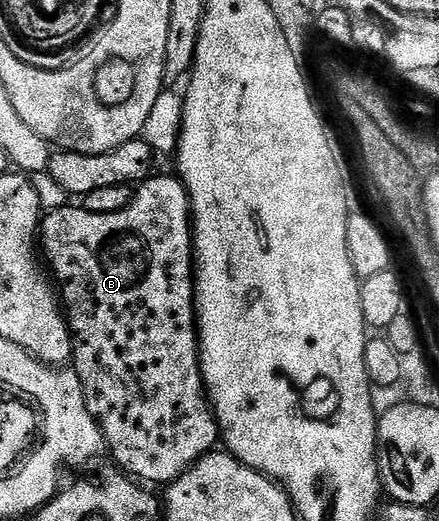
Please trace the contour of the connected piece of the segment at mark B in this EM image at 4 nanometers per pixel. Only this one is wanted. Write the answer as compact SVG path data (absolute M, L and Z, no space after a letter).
M167 172L158 176L152 176L145 182L138 183L137 189L131 195L131 203L125 208L121 208L121 212L109 212L108 214L94 214L88 210L80 208L78 205L68 204L61 207L59 210L48 210L42 215L41 218L41 254L45 259L46 265L51 265L50 273L55 273L54 281L61 287L61 306L65 311L65 317L67 319L67 326L71 329L71 356L73 359L73 369L75 375L81 380L81 388L83 389L83 395L85 396L85 404L89 408L89 412L93 416L93 420L101 428L103 433L103 440L106 449L111 450L114 465L118 466L124 474L136 479L147 482L163 482L162 484L170 484L176 482L183 473L189 469L194 462L204 458L206 454L212 453L220 445L221 435L219 433L219 425L215 419L215 411L211 409L211 403L207 400L207 391L203 388L203 373L199 367L199 332L197 329L197 323L195 321L195 247L191 241L191 198L187 195L187 190L183 187L183 181L178 176L167 175Z

